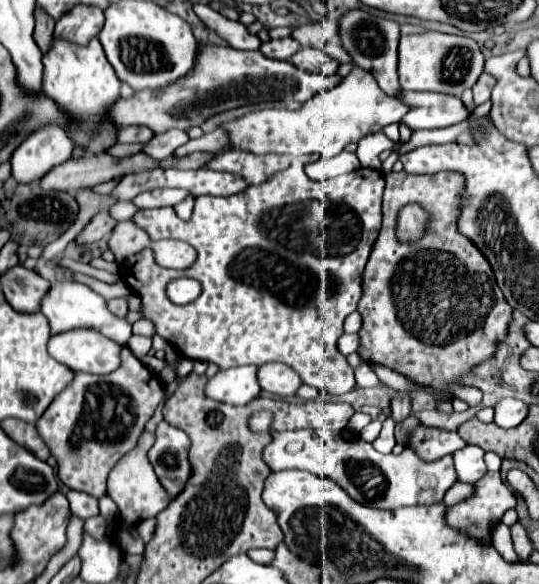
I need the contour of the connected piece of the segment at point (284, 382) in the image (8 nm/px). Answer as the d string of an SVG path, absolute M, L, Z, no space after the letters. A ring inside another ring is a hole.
M263 363L257 369L257 379L263 391L273 395L293 395L303 383L297 379L297 373L291 367L281 363Z

